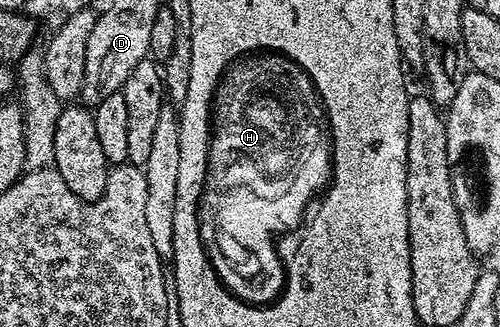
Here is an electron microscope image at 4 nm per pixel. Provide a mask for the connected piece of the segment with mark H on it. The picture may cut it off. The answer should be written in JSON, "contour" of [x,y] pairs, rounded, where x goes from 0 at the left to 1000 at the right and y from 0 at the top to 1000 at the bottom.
{"contour":[[[568,156],[568,217],[544,217],[544,254],[536,254],[536,242],[480,242],[472,217],[458,217],[456,208],[448,214],[438,254],[432,257],[432,287],[424,306],[420,388],[428,410],[416,443],[416,554],[400,606],[400,722],[408,740],[408,771],[424,801],[424,820],[430,823],[440,862],[474,914],[506,933],[542,930],[558,914],[572,850],[568,804],[556,765],[556,725],[600,691],[620,633],[608,618],[608,596],[630,599],[642,578],[654,575],[664,544],[664,422],[672,413],[672,388],[664,388],[664,339],[656,339],[656,303],[648,303],[648,278],[640,278],[632,229],[624,229],[624,217],[616,217],[616,205],[608,205],[608,193],[600,193],[600,180],[584,168],[584,156]]]}

